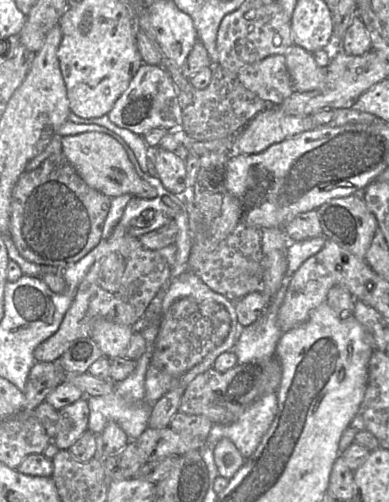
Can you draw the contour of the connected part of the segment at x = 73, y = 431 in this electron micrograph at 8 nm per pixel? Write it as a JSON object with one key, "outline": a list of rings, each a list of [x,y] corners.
{"outline":[[[86,397],[58,410],[58,431],[52,443],[60,450],[68,450],[88,430],[89,414]]]}

